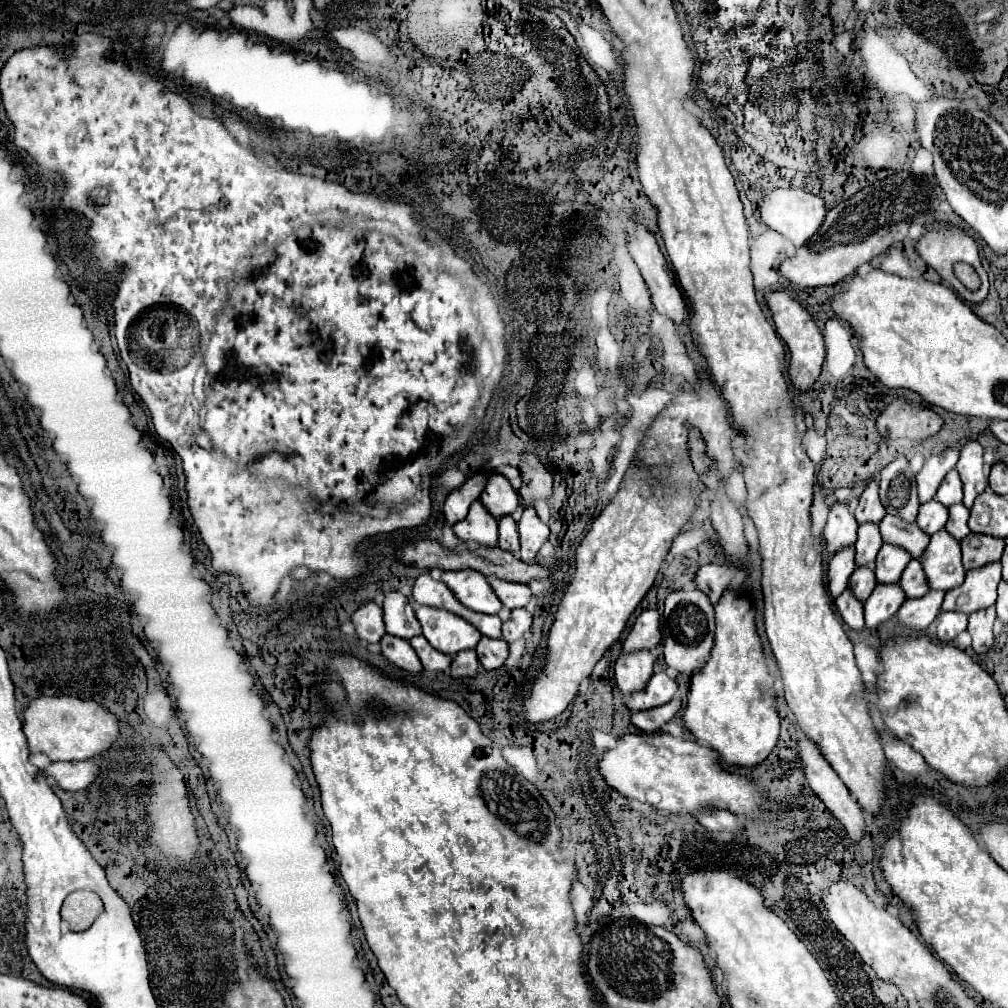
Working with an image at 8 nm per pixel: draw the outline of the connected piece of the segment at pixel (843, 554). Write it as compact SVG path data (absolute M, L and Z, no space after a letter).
M843 548L829 562L829 570L827 570L827 590L829 590L829 596L833 600L837 598L837 594L841 594L849 586L849 576L855 570L855 562L853 562L855 556L853 554L855 554L853 548Z

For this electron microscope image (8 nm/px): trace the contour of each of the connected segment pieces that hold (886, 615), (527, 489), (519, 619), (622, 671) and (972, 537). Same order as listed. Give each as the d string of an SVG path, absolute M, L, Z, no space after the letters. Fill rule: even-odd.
M877 584L865 602L865 626L875 630L901 608L905 594L897 584Z
M521 454L519 470L523 476L519 494L523 496L523 500L543 500L551 496L553 474L547 472L547 468L539 462L535 454Z
M517 608L511 612L511 618L503 622L503 640L505 642L515 642L523 638L523 634L531 628L531 614L525 608Z
M649 650L641 652L621 652L615 662L615 680L623 696L643 690L649 678L653 676L655 656Z
M969 534L961 540L961 550L963 550L963 566L965 570L973 568L983 568L991 562L999 562L1003 554L1005 542L1001 538L985 536L985 534ZM971 542L979 542L973 546Z

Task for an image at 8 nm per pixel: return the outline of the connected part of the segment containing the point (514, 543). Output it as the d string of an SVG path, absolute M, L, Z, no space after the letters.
M503 516L499 520L499 548L513 554L519 552L519 532L511 516Z

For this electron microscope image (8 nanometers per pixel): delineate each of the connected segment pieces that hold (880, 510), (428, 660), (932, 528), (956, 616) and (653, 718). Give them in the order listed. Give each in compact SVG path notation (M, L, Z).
M871 480L869 486L867 486L867 490L861 494L859 506L857 506L857 510L855 510L855 520L857 520L857 524L865 524L865 522L875 522L875 524L879 524L881 518L885 516L885 508L883 508L883 504L879 502L877 490L879 490L877 480Z
M415 636L409 642L415 648L415 652L417 652L425 670L447 670L449 668L451 656L441 654L439 650L433 650L433 646L429 646L429 642L425 642L423 636Z
M931 500L931 502L925 502L921 508L919 508L919 516L917 516L917 526L925 532L925 534L935 534L939 532L945 522L949 518L949 512L947 508L937 502L937 500Z
M941 612L937 622L937 638L941 642L951 642L957 634L967 628L967 614L961 612Z
M675 696L665 706L657 706L651 710L643 710L639 714L631 714L631 722L647 734L657 734L661 732L661 726L667 724L679 712L679 708L681 708L681 698Z

